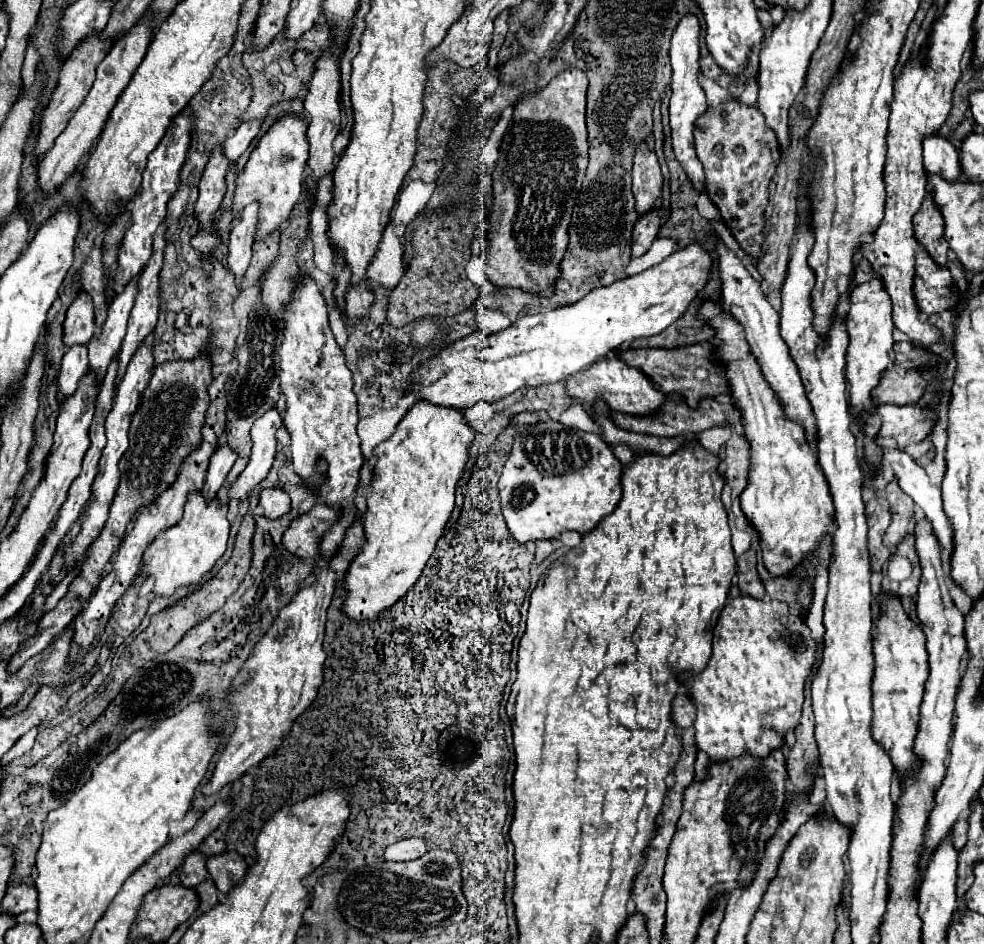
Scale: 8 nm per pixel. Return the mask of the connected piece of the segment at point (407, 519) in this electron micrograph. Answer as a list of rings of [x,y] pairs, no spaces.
[[[417,401],[403,421],[397,425],[395,433],[379,443],[373,449],[377,463],[373,467],[371,477],[371,491],[367,493],[367,509],[361,515],[363,531],[365,531],[365,545],[361,547],[359,555],[351,559],[347,575],[343,579],[345,587],[345,601],[341,611],[353,621],[375,621],[383,611],[391,609],[419,579],[421,571],[425,569],[437,539],[441,537],[447,519],[453,511],[455,501],[455,487],[467,463],[467,449],[473,443],[475,433],[465,423],[459,409],[437,407],[427,401]]]

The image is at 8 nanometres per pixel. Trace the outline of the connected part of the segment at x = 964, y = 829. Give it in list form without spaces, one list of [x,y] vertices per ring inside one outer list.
[[[959,819],[955,825],[953,825],[953,843],[957,849],[963,849],[965,843],[967,843],[968,837],[968,823],[967,819]]]

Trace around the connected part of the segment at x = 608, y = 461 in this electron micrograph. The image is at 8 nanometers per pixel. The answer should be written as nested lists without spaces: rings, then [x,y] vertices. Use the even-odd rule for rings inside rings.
[[[553,419],[535,421],[525,431],[513,437],[509,457],[497,483],[501,497],[501,513],[505,517],[507,529],[519,543],[553,539],[559,537],[563,531],[577,531],[581,535],[589,533],[599,525],[603,517],[615,511],[623,493],[621,475],[621,461],[597,435],[577,431],[573,427],[563,427],[559,421]]]

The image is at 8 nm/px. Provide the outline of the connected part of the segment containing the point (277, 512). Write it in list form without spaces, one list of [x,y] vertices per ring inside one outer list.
[[[263,489],[259,495],[259,505],[263,507],[265,515],[271,519],[279,519],[291,511],[291,499],[283,489]]]

